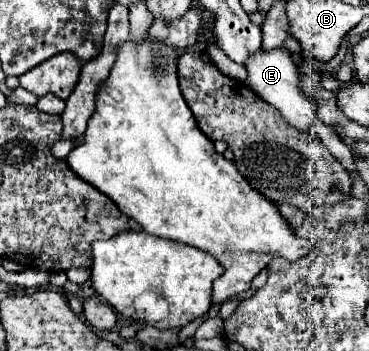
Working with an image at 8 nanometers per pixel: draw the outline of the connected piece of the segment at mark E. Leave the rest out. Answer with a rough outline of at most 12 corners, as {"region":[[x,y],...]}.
{"region":[[260,49],[246,83],[288,125],[312,133],[318,105],[286,49]]}

